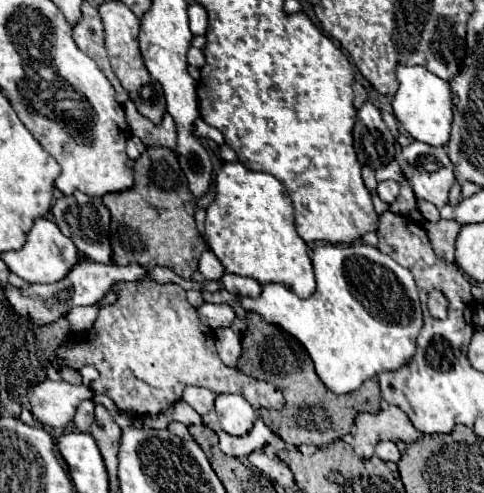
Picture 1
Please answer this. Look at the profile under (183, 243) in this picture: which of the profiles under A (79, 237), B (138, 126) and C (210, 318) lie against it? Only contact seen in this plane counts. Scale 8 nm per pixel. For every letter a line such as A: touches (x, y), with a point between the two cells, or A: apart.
A: touches (109, 228)
B: touches (161, 146)
C: apart

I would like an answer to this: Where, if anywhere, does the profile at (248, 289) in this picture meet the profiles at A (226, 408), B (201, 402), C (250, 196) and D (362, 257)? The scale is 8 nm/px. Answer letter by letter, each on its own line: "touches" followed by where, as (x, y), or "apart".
A: apart
B: apart
C: touches (244, 276)
D: touches (252, 297)

